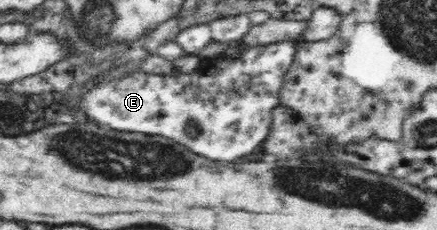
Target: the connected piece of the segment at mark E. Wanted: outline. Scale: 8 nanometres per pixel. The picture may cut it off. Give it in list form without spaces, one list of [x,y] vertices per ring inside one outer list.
[[[290,40],[259,44],[245,50],[235,60],[217,60],[209,68],[199,68],[197,72],[164,75],[145,73],[135,69],[131,75],[107,81],[101,88],[89,92],[89,116],[95,123],[107,125],[123,132],[141,132],[146,135],[159,135],[187,146],[189,150],[207,156],[217,162],[244,160],[256,156],[258,144],[265,138],[270,127],[270,110],[278,102],[278,89],[281,88],[282,74],[288,69],[294,53]]]

